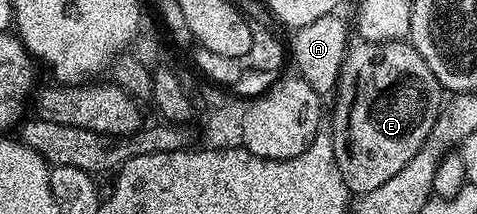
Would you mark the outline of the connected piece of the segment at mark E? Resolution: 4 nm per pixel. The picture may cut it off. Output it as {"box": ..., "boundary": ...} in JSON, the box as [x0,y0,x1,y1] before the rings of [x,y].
{"box":[331,39,443,195],"boundary":[[[405,39],[354,44],[337,76],[336,97],[331,126],[335,159],[353,195],[375,191],[415,159],[443,104],[443,90],[431,67]]]}

